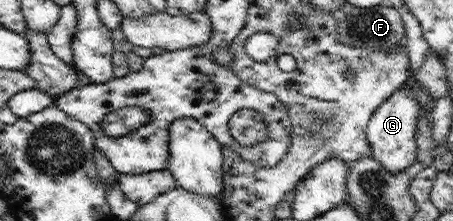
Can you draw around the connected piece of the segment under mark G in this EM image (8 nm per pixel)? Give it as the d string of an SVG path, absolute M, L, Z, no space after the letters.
M404 83L382 102L368 121L366 136L372 149L372 156L390 173L401 173L417 161L416 131L420 106L414 89L408 83Z

